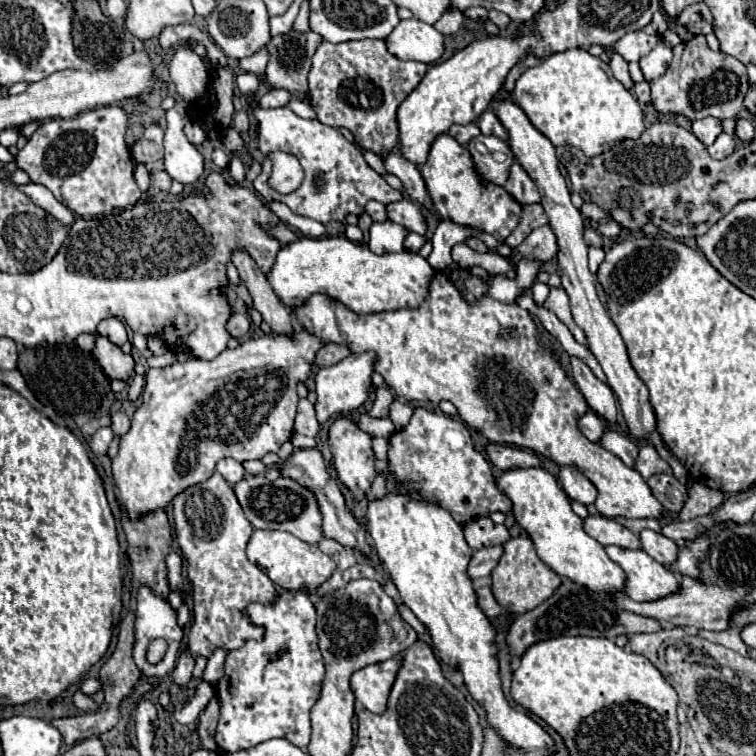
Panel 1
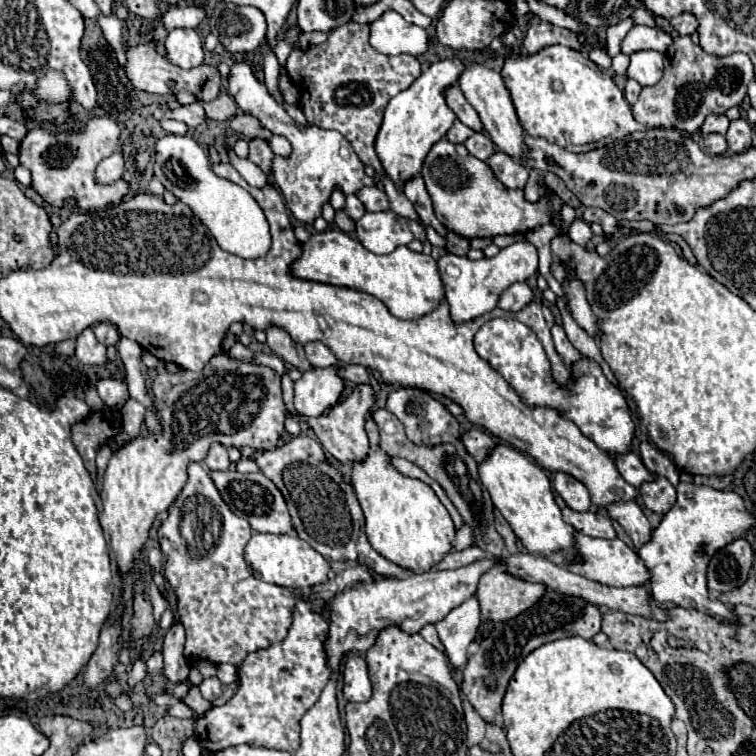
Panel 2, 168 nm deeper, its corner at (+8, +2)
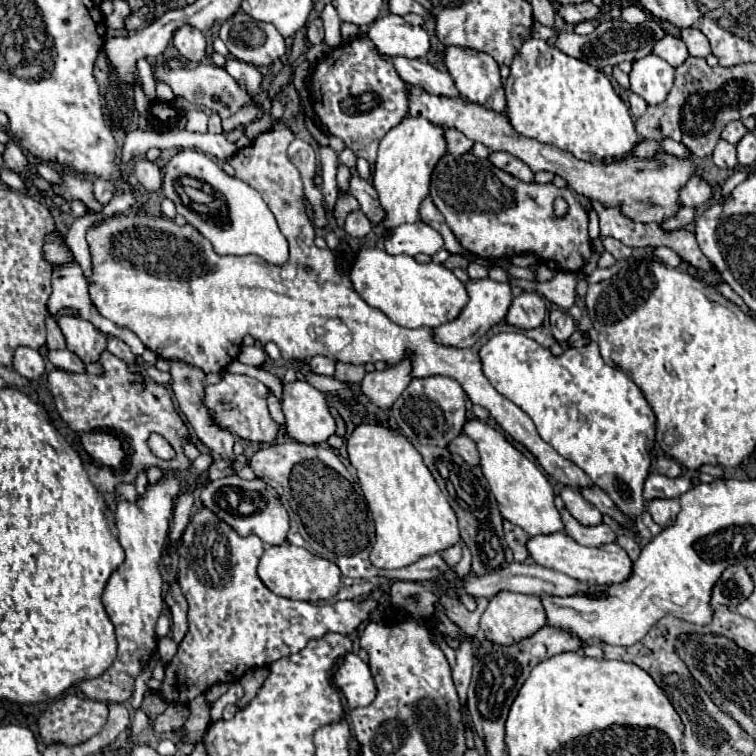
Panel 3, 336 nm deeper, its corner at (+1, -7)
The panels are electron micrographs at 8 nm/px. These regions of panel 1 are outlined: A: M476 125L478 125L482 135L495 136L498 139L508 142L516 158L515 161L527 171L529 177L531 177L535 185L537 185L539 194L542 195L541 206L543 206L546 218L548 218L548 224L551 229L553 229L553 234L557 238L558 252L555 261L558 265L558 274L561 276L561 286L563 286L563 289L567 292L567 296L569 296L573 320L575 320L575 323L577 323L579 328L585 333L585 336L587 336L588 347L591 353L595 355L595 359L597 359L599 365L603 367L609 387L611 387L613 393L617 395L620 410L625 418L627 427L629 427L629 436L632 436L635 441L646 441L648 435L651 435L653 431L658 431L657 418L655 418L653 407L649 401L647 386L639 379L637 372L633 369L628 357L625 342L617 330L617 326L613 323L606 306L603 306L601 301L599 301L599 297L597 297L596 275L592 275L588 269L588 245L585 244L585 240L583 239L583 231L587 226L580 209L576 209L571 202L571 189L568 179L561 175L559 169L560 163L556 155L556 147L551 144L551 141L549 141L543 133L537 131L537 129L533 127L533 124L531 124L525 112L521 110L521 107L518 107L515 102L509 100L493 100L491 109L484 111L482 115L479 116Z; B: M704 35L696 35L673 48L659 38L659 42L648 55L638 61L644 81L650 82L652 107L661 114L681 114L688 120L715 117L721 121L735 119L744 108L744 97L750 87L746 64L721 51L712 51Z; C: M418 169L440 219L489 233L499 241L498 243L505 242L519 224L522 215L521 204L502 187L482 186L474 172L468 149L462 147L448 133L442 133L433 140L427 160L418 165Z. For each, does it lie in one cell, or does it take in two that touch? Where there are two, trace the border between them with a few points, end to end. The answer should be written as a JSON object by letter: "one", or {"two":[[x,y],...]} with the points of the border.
{"A":{"two":[[491,109],[508,133],[508,142]]},"B":{"two":[[672,48],[672,58],[664,73],[649,81]]},"C":"one"}

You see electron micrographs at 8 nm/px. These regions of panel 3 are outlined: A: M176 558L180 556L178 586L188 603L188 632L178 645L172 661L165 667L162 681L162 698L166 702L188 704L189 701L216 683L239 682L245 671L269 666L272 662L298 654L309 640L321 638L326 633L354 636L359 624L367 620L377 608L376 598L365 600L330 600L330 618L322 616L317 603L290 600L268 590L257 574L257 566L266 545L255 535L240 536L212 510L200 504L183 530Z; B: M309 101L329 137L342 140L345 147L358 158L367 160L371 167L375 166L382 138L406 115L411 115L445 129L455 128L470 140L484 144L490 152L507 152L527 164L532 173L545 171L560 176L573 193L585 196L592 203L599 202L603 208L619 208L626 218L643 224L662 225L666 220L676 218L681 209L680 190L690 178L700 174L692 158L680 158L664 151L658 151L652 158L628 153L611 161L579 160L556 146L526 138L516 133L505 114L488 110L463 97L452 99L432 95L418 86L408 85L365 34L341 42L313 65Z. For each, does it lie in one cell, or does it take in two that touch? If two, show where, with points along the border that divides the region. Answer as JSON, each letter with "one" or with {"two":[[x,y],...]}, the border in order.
{"A":"one","B":{"two":[[408,85],[408,100],[408,114]]}}

